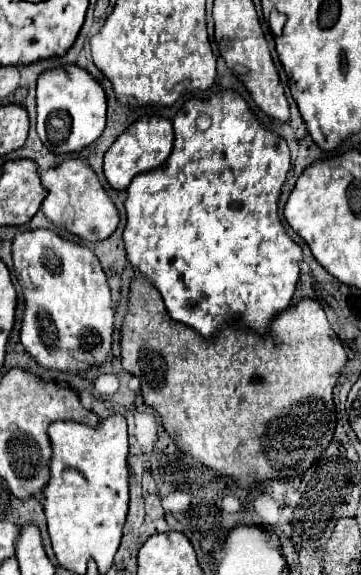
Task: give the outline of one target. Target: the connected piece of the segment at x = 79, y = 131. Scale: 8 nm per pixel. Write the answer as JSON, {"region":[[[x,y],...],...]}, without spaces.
{"region":[[[69,64],[41,72],[37,80],[37,132],[53,154],[77,152],[95,142],[105,128],[105,110],[105,90],[85,68]]]}

